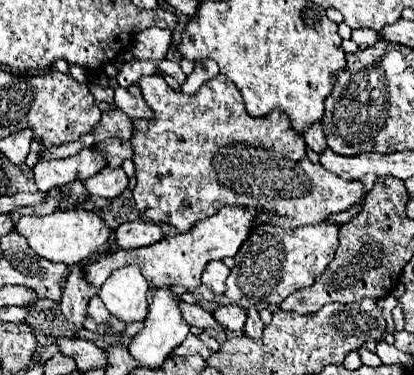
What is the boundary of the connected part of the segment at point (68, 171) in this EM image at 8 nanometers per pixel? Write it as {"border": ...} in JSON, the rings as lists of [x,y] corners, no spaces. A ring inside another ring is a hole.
{"border":[[[94,147],[82,149],[80,153],[68,159],[42,161],[34,167],[34,181],[40,191],[50,191],[60,187],[62,183],[72,183],[76,179],[90,179],[96,175],[106,163],[106,155],[96,151]]]}

